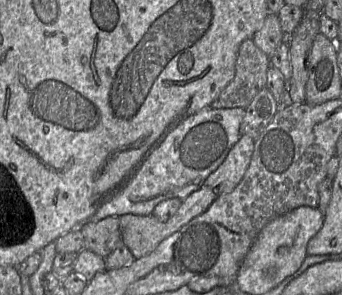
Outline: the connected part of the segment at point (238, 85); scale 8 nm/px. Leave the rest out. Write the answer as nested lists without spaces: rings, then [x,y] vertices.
[[[253,38],[244,40],[238,50],[235,75],[212,102],[212,109],[246,109],[256,94],[266,87],[269,57],[254,43]]]

